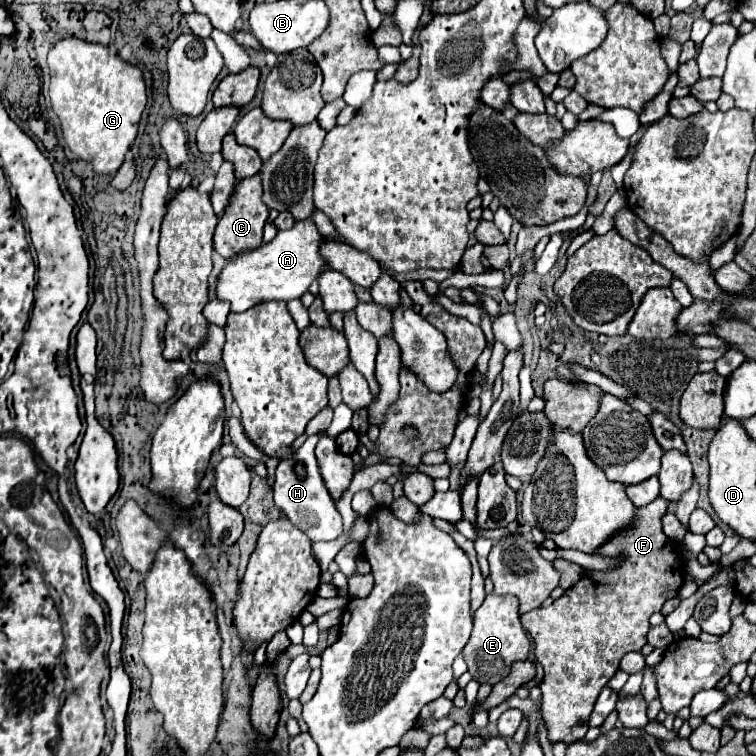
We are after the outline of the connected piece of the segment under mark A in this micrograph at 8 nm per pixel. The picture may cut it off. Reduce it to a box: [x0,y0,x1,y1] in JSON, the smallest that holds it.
[216,218,326,312]

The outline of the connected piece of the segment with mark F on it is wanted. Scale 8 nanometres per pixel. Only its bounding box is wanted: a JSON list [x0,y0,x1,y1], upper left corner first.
[520,496,686,742]

